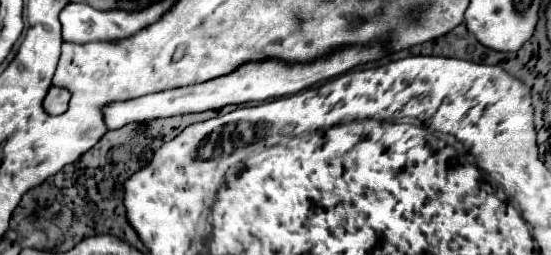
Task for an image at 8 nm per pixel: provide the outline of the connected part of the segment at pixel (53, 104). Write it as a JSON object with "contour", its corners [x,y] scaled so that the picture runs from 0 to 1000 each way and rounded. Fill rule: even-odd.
{"contour":[[[94,337],[80,384],[80,431],[94,455],[113,447],[123,431],[123,392],[127,392],[127,361],[120,345]]]}

